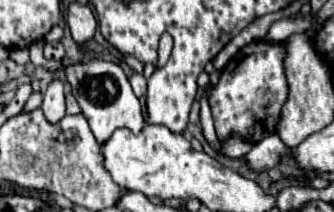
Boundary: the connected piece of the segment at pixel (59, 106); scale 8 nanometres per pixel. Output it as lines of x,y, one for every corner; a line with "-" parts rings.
52,80
48,84
48,90
44,92
44,100
42,100
42,112
48,118
48,122
58,122
66,114
64,90
66,84
60,80

